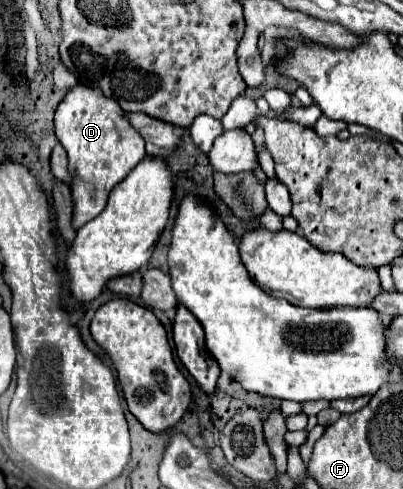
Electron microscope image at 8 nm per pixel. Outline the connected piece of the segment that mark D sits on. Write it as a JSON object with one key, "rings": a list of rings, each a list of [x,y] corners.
{"rings":[[[76,83],[68,89],[66,97],[56,109],[54,127],[58,141],[68,153],[68,169],[74,175],[72,199],[74,199],[74,227],[82,227],[94,219],[108,201],[108,193],[118,185],[146,155],[144,139],[128,123],[126,113],[114,99],[102,95],[92,87]]]}

